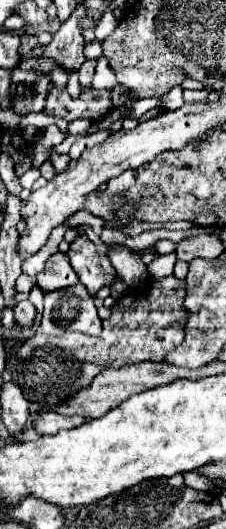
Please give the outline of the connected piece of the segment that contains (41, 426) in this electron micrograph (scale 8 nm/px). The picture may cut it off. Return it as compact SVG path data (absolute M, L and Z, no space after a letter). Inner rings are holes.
M43 411L43 413L31 413L31 423L39 435L55 435L61 429L79 427L81 423L85 423L85 419L79 415L65 417L55 411Z

